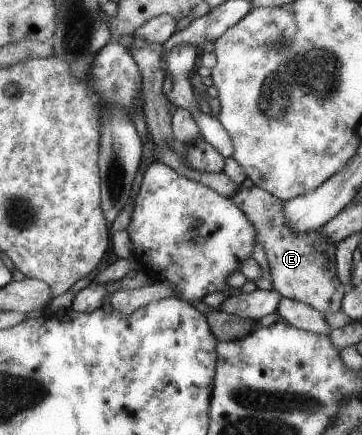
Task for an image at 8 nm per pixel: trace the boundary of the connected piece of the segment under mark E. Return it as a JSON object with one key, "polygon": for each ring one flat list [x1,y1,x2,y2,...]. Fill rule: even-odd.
{"polygon":[[254,185,251,188,238,186,229,200,238,206,253,224,256,240,262,245,269,265,267,277,271,287,282,298,305,303,322,315,341,309,341,300,344,299,346,289,338,279,335,268,336,245,329,242,323,234,322,227,306,233,291,230,286,226,282,201]]}

